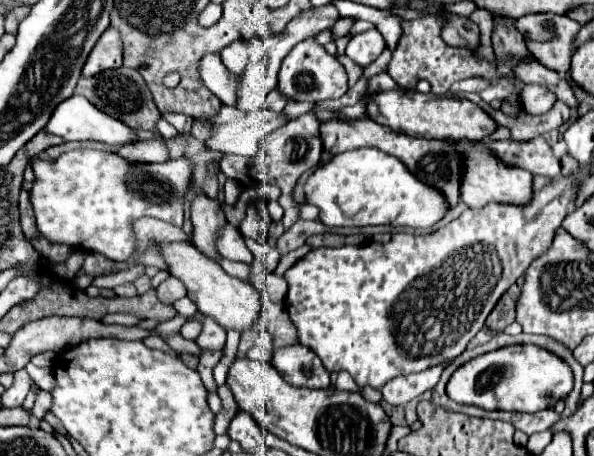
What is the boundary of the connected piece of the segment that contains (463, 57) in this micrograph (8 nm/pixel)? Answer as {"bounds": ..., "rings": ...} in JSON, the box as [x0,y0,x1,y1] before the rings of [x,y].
{"bounds":[388,16,498,96],"rings":[[[424,16],[424,18],[416,18],[416,20],[404,20],[402,22],[402,38],[396,46],[396,50],[392,52],[392,60],[388,66],[390,76],[406,86],[406,88],[414,88],[416,80],[426,78],[432,86],[432,94],[436,96],[444,96],[450,92],[450,86],[456,80],[464,80],[468,76],[484,76],[490,78],[492,84],[496,84],[498,80],[497,70],[494,64],[486,62],[486,60],[476,60],[474,54],[466,48],[452,48],[448,46],[442,38],[440,38],[440,28],[442,28],[442,20],[434,18],[434,16]]]}

